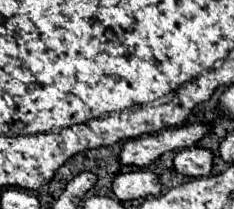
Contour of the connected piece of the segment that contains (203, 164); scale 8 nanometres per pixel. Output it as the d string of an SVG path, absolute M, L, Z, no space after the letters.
M184 148L176 154L174 158L174 168L184 174L184 176L192 176L192 178L200 178L200 176L210 176L212 170L212 152L206 148Z

